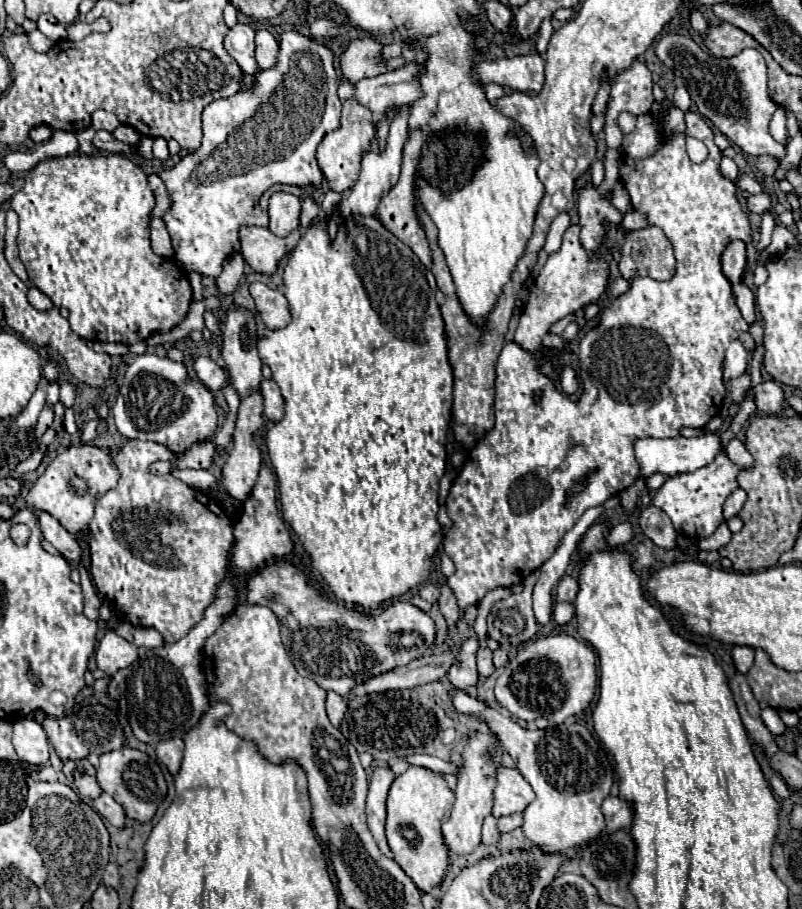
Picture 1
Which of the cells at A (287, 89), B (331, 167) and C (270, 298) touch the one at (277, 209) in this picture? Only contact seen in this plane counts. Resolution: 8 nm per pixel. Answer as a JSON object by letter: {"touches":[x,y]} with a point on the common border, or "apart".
{"A":{"touches":[268,217]},"B":"apart","C":"apart"}

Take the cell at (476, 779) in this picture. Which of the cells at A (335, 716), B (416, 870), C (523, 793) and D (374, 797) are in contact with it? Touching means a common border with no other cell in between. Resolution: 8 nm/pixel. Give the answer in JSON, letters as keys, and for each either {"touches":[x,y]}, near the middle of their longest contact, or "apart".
{"A":"apart","B":{"touches":[441,825]},"C":{"touches":[493,789]},"D":"apart"}

